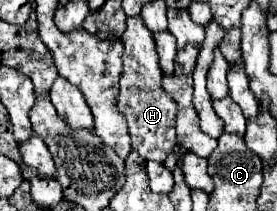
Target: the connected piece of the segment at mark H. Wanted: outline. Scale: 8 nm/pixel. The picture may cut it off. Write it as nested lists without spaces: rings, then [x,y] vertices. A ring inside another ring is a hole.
[[[131,16],[127,18],[127,30],[123,32],[121,42],[125,46],[125,52],[123,52],[123,72],[121,72],[121,82],[119,82],[121,92],[117,98],[117,108],[127,120],[133,150],[137,150],[143,160],[165,162],[165,158],[177,146],[175,142],[177,104],[161,86],[163,72],[157,62],[155,40],[151,32],[143,28],[143,20],[139,20],[139,16]]]

